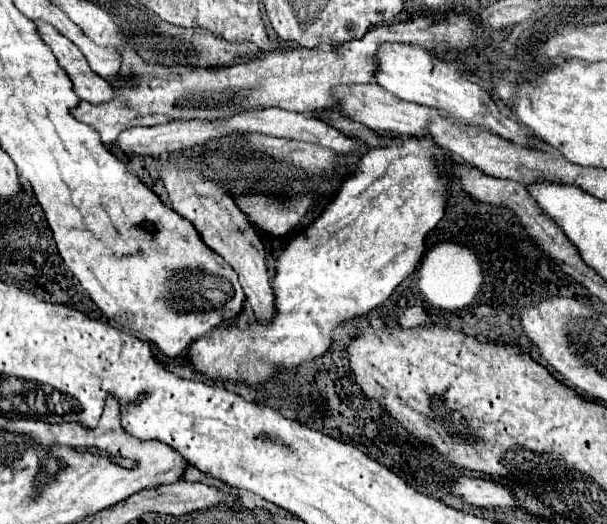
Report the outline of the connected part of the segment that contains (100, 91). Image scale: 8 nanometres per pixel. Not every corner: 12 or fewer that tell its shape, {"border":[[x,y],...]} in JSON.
{"border":[[36,21],[40,37],[88,103],[120,97],[112,83],[88,67],[72,41]]}

